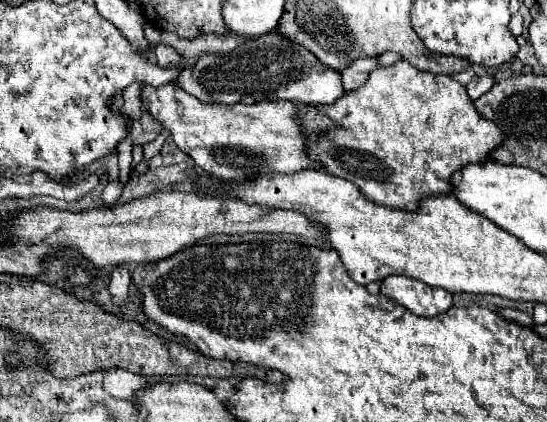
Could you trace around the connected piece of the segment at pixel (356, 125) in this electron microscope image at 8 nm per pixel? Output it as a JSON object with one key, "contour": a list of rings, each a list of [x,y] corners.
{"contour":[[[404,60],[374,70],[360,90],[348,92],[330,106],[320,106],[320,112],[336,120],[338,128],[310,138],[310,158],[322,164],[328,174],[352,180],[372,202],[400,210],[416,210],[422,198],[434,194],[452,194],[452,184],[448,184],[452,172],[460,172],[468,164],[484,164],[506,140],[502,128],[476,112],[464,86],[450,76],[436,78]]]}

